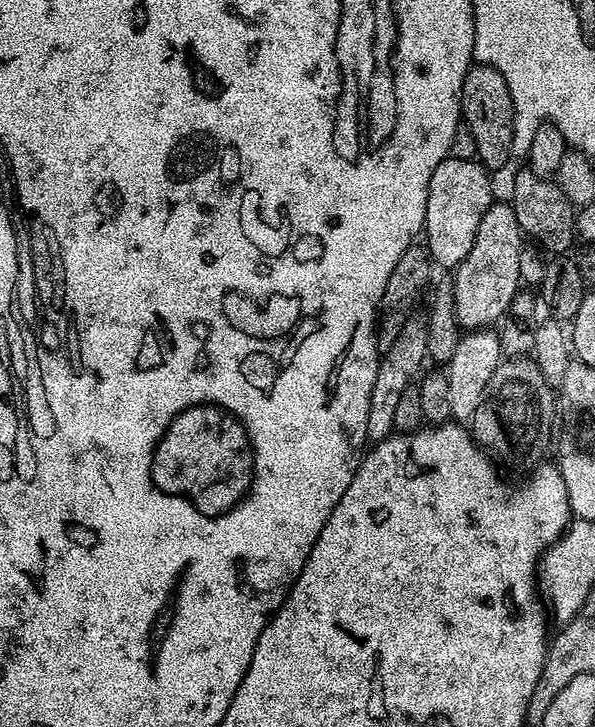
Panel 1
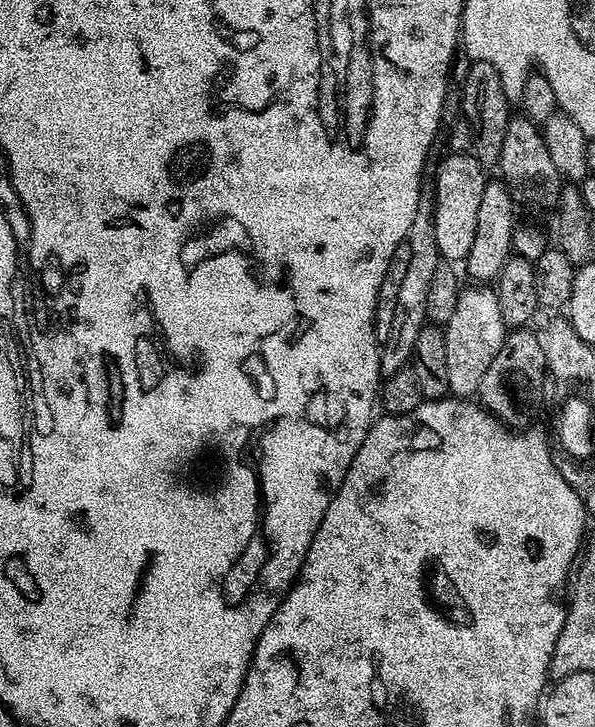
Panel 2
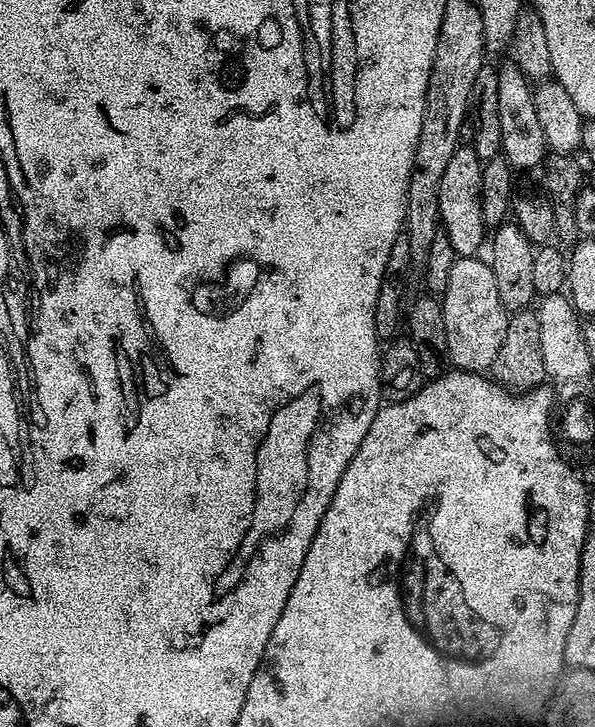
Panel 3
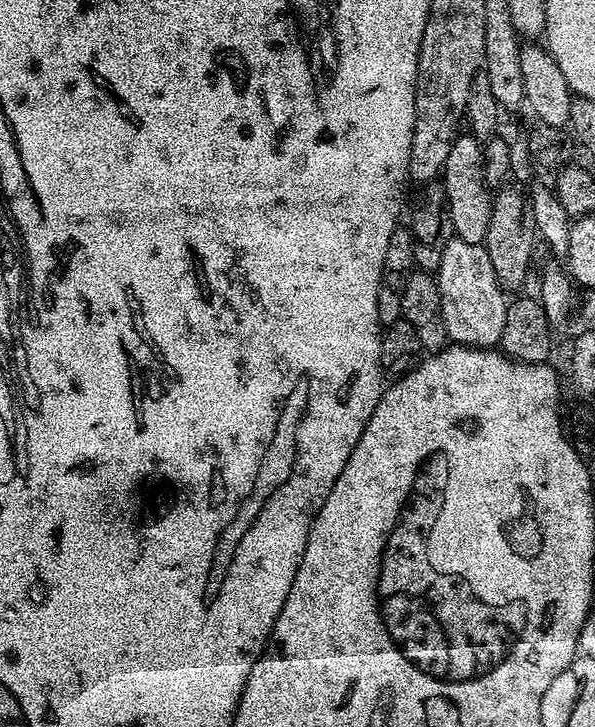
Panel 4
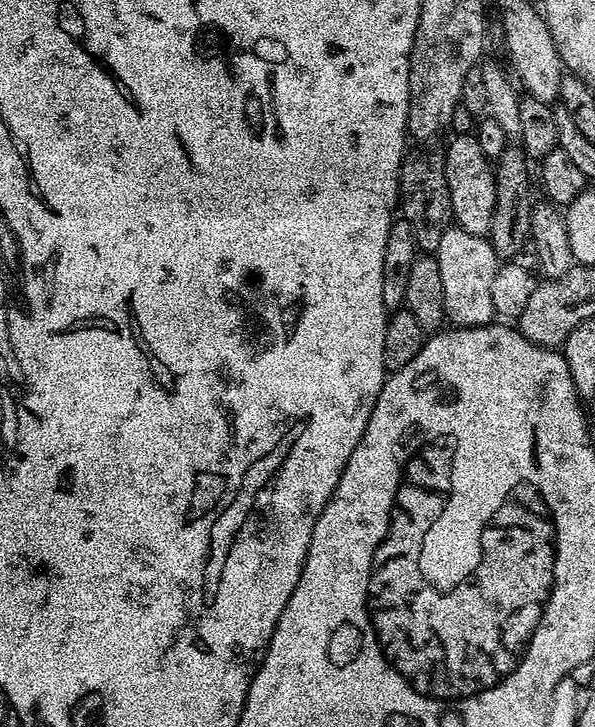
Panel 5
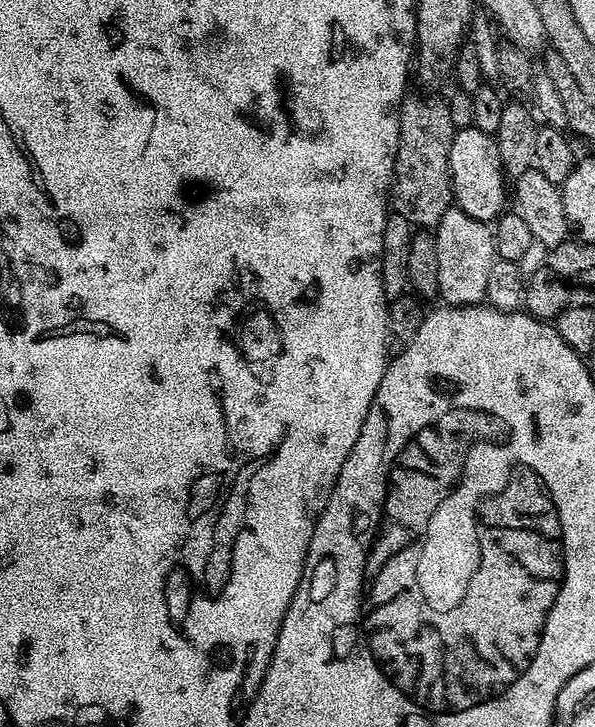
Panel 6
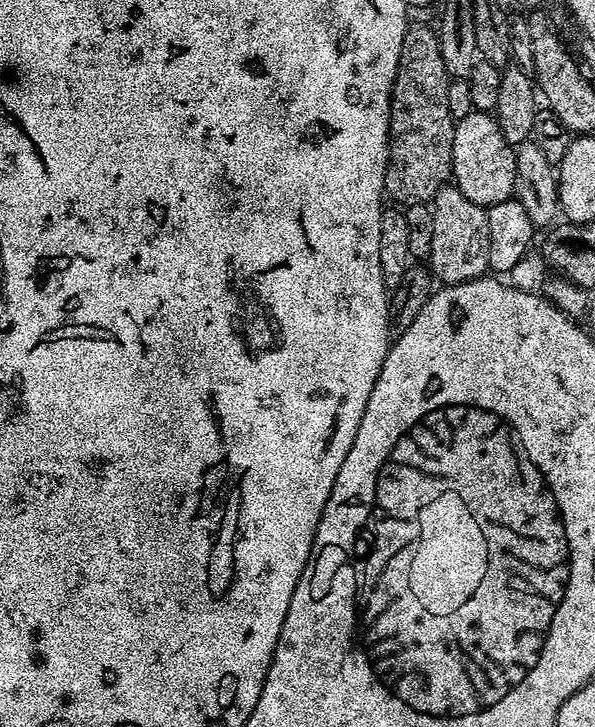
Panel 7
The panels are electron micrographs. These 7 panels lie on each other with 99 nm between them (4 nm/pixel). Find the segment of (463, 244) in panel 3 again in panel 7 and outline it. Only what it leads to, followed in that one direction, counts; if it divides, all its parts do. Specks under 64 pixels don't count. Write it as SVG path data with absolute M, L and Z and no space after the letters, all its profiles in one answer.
M473 110L466 118L455 121L452 147L452 180L466 198L475 204L497 204L511 200L516 187L516 153L513 145L500 133L495 115Z

